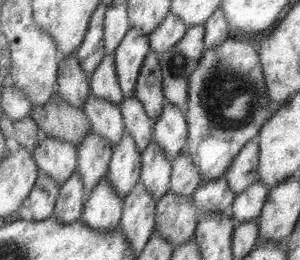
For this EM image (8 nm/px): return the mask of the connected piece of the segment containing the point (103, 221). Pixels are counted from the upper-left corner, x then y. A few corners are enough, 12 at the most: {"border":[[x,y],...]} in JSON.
{"border":[[106,175],[86,194],[81,219],[92,230],[119,227],[123,197]]}

